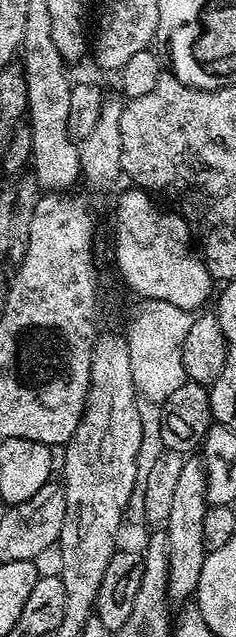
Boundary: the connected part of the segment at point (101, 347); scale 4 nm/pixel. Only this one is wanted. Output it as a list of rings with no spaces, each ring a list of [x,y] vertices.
[[[99,335],[91,354],[91,384],[83,418],[62,452],[66,513],[58,543],[58,573],[70,602],[95,604],[106,566],[118,548],[118,532],[137,482],[137,456],[142,444],[139,401],[125,337]]]

